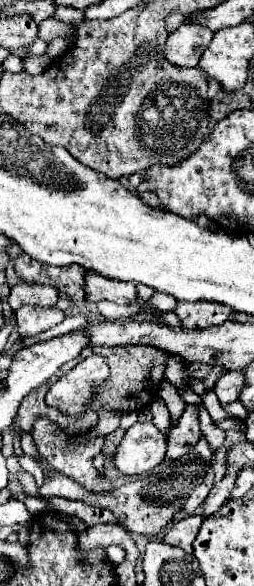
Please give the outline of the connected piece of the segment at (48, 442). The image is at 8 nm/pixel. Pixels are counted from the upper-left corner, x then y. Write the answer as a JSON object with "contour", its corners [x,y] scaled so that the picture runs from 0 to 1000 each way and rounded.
{"contour":[[[150,712],[142,722],[134,722],[134,735],[126,735],[126,746],[134,746],[134,759],[150,766],[150,776],[157,776],[157,787],[173,790],[165,804],[220,804],[220,807],[244,807],[276,817],[291,817],[299,824],[315,824],[339,838],[362,838],[362,841],[394,841],[394,845],[425,845],[449,838],[449,831],[433,828],[433,821],[417,821],[386,800],[370,800],[370,780],[402,770],[402,759],[409,759],[409,746],[370,746],[354,749],[346,756],[315,756],[315,759],[283,759],[283,746],[260,742],[252,735],[228,735],[228,722],[197,722],[197,715],[181,712]]]}

